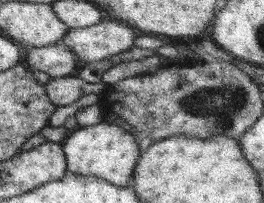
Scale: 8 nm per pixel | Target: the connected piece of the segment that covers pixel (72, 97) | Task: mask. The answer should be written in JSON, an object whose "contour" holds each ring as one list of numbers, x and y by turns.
{"contour":[[78,76,51,78,44,87,48,98,57,107,68,106,83,95,100,94,106,89,106,85,102,81,88,83]]}

